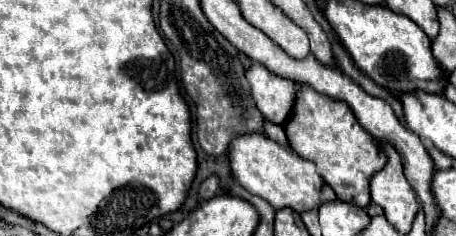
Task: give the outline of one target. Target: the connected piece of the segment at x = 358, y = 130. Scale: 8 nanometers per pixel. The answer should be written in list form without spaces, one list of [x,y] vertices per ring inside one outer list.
[[[302,87],[294,107],[294,117],[286,123],[286,135],[290,147],[312,161],[324,181],[334,189],[340,201],[368,207],[370,203],[370,177],[386,165],[386,153],[382,143],[362,129],[352,109],[338,99],[316,93],[312,87]]]

